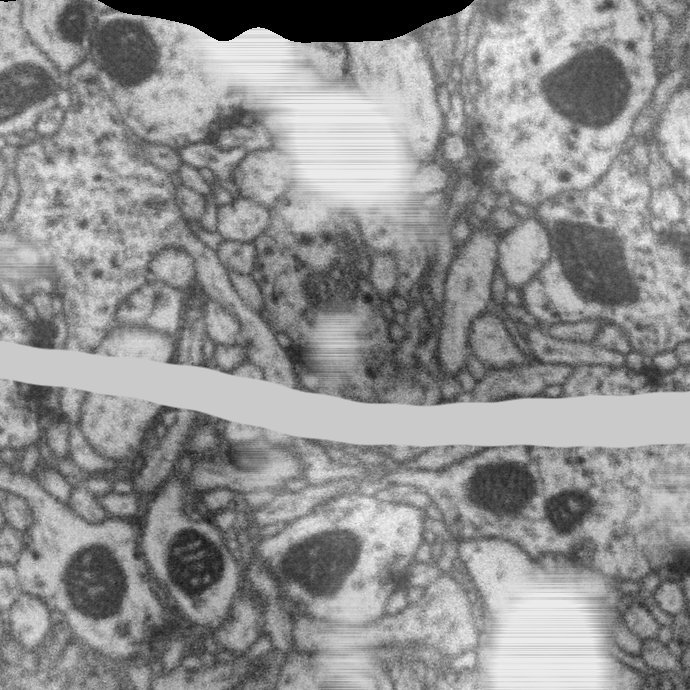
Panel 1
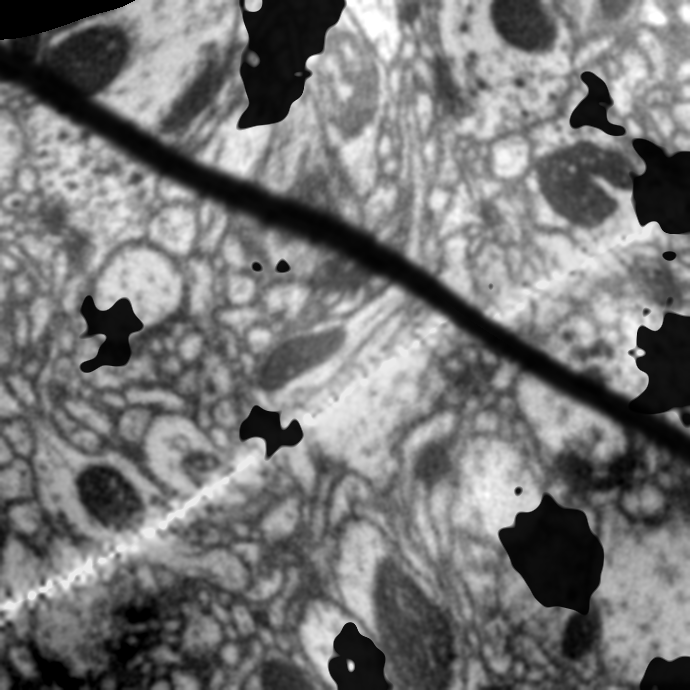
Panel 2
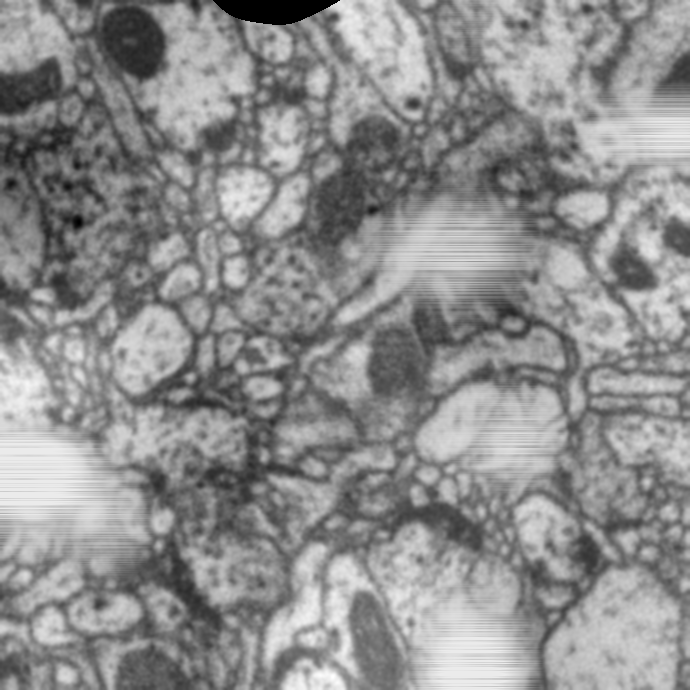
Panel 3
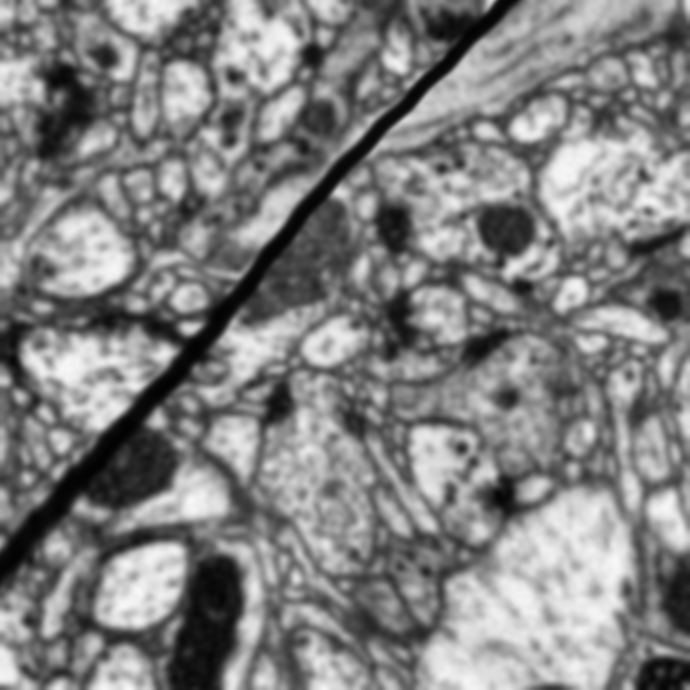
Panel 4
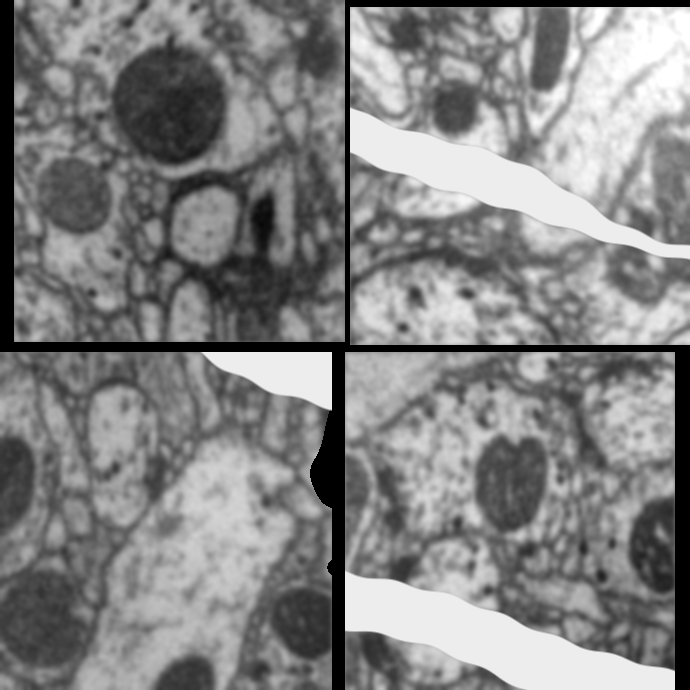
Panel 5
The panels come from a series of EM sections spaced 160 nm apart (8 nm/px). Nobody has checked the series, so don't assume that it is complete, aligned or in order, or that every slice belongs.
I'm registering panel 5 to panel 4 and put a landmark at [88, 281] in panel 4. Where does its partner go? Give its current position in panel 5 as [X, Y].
[432, 217]

